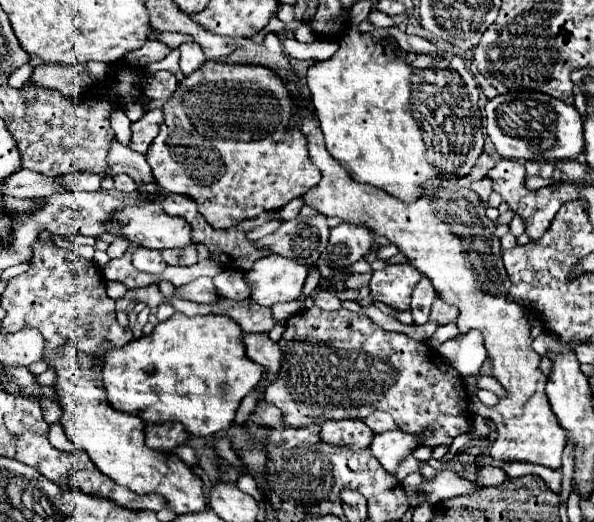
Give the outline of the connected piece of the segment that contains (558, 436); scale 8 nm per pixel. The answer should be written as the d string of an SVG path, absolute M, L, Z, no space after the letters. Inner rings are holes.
M298 106L296 118L300 120L302 132L308 138L310 160L322 170L320 184L314 186L308 194L304 194L302 202L306 206L312 206L314 210L318 210L324 216L336 216L342 222L360 224L360 226L370 228L378 236L386 236L390 240L390 244L394 244L408 258L410 266L414 266L418 272L422 272L432 282L436 294L444 302L458 308L456 326L458 326L460 334L466 334L470 330L482 332L484 344L488 350L488 358L492 362L492 376L506 390L506 396L500 398L500 402L496 406L486 406L486 418L494 420L498 426L498 436L492 442L492 446L488 448L488 456L498 462L528 462L528 464L540 464L540 466L552 468L552 470L560 468L560 458L562 458L562 450L566 446L566 436L564 436L564 430L560 428L560 424L548 404L548 396L544 392L546 376L540 370L540 356L532 350L532 336L530 336L530 324L528 324L526 310L520 308L520 304L510 302L506 298L508 288L510 288L510 280L508 280L506 270L502 266L500 240L494 236L496 226L492 220L486 218L486 214L484 214L486 204L480 200L480 196L476 196L476 192L472 192L468 188L460 188L458 180L436 178L426 186L426 194L422 198L418 198L412 204L406 204L376 186L368 186L368 184L360 184L360 182L352 180L348 176L348 172L344 172L344 168L328 154L328 150L324 146L322 130L320 130L318 120L314 118L312 112L302 110Z

